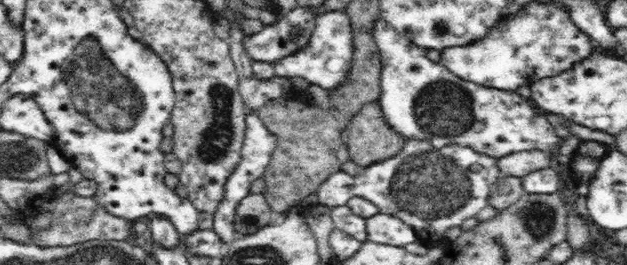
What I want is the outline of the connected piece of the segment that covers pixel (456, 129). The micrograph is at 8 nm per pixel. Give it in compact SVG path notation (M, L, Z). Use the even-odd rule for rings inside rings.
M382 18L373 27L373 38L377 42L381 58L381 93L378 101L389 126L405 136L405 139L429 140L437 149L445 147L445 143L459 143L462 147L473 148L474 151L495 156L497 159L521 151L549 151L558 143L559 137L555 134L553 125L542 111L539 112L535 108L531 100L516 92L495 90L460 79L440 62L429 60L425 48L415 45L409 37L399 34Z

